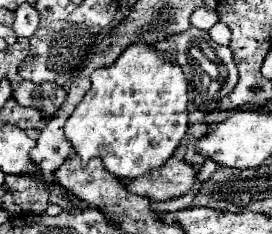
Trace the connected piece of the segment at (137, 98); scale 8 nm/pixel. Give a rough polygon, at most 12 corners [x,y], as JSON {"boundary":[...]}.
{"boundary":[[130,44],[92,74],[64,130],[114,176],[164,164],[188,80]]}

